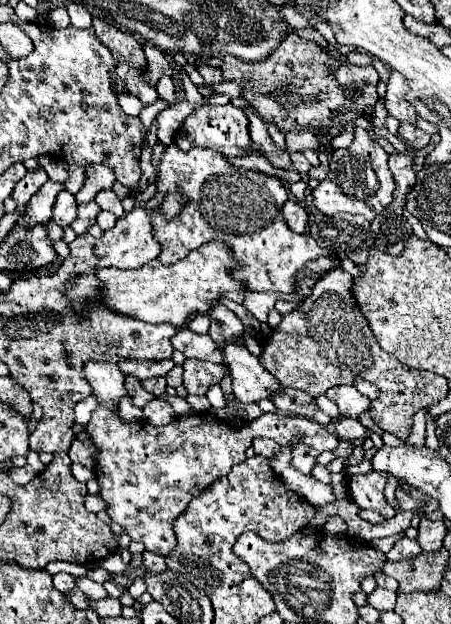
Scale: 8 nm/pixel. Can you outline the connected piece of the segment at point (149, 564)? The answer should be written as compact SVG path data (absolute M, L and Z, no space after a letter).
M143 552L143 566L145 570L149 572L163 572L167 566L165 566L165 556L161 554L153 554L153 552Z

